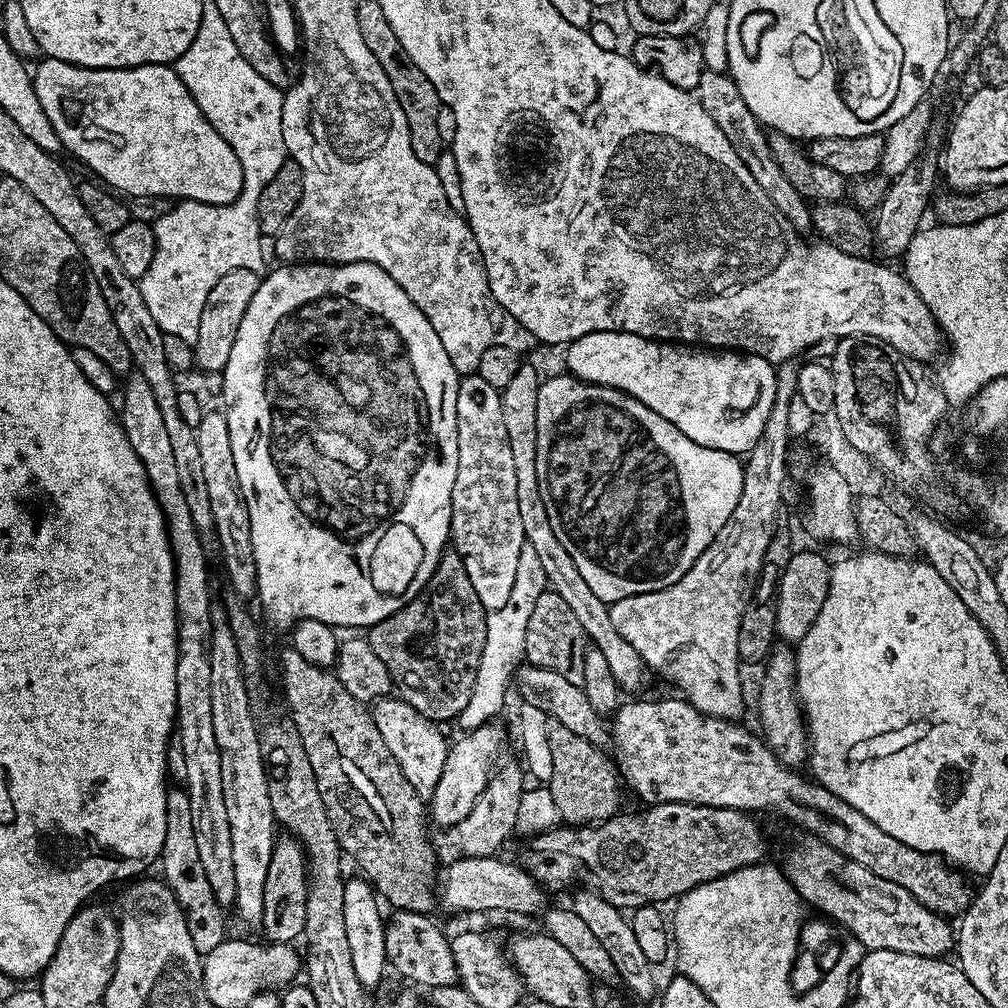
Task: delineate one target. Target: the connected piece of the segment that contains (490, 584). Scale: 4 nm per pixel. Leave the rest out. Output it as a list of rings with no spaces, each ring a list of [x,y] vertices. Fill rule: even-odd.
[[[478,374],[463,377],[458,386],[458,474],[454,478],[452,491],[452,530],[450,533],[451,547],[460,555],[462,562],[466,562],[466,574],[470,574],[470,586],[478,594],[478,602],[488,612],[498,610],[510,598],[510,589],[514,587],[514,573],[518,567],[518,554],[522,554],[522,546],[526,542],[522,530],[522,514],[518,514],[518,482],[514,478],[514,457],[510,455],[510,434],[506,434],[506,422],[502,418],[501,389],[490,386],[486,378]]]

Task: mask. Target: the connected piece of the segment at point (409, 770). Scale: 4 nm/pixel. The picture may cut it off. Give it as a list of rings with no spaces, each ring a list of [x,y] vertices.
[[[389,694],[371,705],[374,726],[378,726],[383,741],[389,746],[391,754],[394,754],[411,786],[423,798],[431,797],[434,786],[438,786],[438,778],[442,776],[442,766],[446,766],[449,741],[439,732],[437,721],[427,720],[421,712],[414,710],[407,699],[395,700],[394,697]]]

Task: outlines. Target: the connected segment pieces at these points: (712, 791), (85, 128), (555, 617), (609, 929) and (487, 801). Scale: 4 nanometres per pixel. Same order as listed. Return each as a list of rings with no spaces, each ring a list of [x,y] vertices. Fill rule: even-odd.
[[[632,698],[629,704],[621,703],[616,708],[612,721],[612,744],[616,747],[616,756],[614,755],[615,763],[618,765],[619,771],[628,778],[629,784],[633,790],[645,800],[645,805],[651,806],[654,804],[701,804],[702,806],[714,806],[715,808],[737,808],[740,812],[749,814],[761,814],[760,812],[777,812],[780,816],[785,816],[794,824],[801,824],[804,827],[803,831],[811,836],[818,836],[826,841],[830,846],[834,846],[834,850],[838,850],[838,854],[846,854],[846,858],[854,858],[854,862],[858,862],[861,866],[866,866],[866,870],[870,870],[874,874],[878,874],[878,878],[886,878],[886,882],[895,882],[897,886],[902,886],[902,890],[910,890],[910,894],[914,894],[914,898],[918,898],[918,902],[922,902],[922,906],[926,906],[930,910],[934,910],[940,916],[949,918],[959,918],[963,916],[966,909],[972,907],[974,899],[974,888],[968,885],[968,880],[961,869],[953,866],[943,856],[934,852],[923,852],[922,850],[914,850],[914,846],[906,846],[906,842],[898,842],[898,838],[893,838],[890,834],[886,834],[886,830],[874,826],[874,822],[870,822],[870,818],[866,818],[866,814],[862,814],[862,810],[854,810],[854,806],[850,806],[850,802],[842,802],[842,798],[838,798],[838,794],[834,794],[830,790],[824,788],[823,783],[817,782],[815,779],[803,780],[797,769],[789,768],[788,765],[782,764],[780,759],[772,753],[772,749],[764,743],[759,735],[756,736],[748,728],[743,728],[743,723],[735,720],[723,720],[717,716],[707,716],[700,712],[695,706],[689,704],[683,698],[677,700],[636,700],[640,698]]]
[[[51,58],[41,59],[36,66],[32,85],[61,145],[69,148],[109,189],[125,197],[160,196],[207,204],[232,204],[242,194],[244,175],[238,154],[210,126],[175,67],[143,64],[133,68],[83,68]]]
[[[547,591],[538,598],[534,611],[530,614],[530,622],[526,626],[526,646],[524,660],[527,663],[554,670],[554,674],[562,674],[562,678],[581,685],[583,682],[583,654],[590,641],[584,635],[578,618],[574,618],[574,610],[562,602],[562,598],[554,591]]]
[[[580,890],[580,893],[570,900],[570,906],[574,914],[578,914],[582,922],[586,922],[586,927],[594,933],[598,942],[602,942],[602,950],[610,954],[610,962],[614,962],[619,981],[623,981],[625,986],[640,1000],[648,1000],[652,995],[655,997],[658,984],[656,988],[656,976],[652,973],[655,972],[654,966],[646,958],[646,954],[642,954],[642,946],[638,946],[638,938],[634,938],[634,930],[629,917],[621,909],[606,902],[606,898],[602,898],[597,892],[591,890]]]
[[[517,762],[501,763],[489,777],[487,786],[475,800],[469,814],[456,827],[460,852],[470,857],[493,856],[506,838],[516,830],[520,796],[526,788],[523,767]]]

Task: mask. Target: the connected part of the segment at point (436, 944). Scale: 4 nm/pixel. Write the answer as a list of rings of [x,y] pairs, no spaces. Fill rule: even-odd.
[[[396,910],[391,914],[384,929],[386,954],[391,969],[395,969],[401,979],[426,986],[428,990],[457,983],[459,976],[451,941],[432,920],[433,917],[408,910]]]

